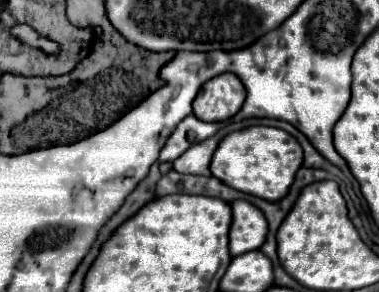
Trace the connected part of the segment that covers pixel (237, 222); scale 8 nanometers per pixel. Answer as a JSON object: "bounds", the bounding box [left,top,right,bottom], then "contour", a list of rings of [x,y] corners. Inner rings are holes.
{"bounds":[229,199,267,257],"contour":[[[245,199],[231,201],[231,209],[233,209],[233,221],[229,229],[231,255],[237,257],[241,253],[259,249],[267,235],[267,221],[263,219],[263,213]]]}

